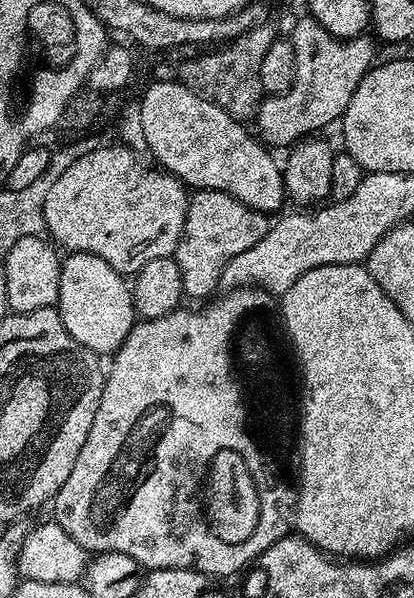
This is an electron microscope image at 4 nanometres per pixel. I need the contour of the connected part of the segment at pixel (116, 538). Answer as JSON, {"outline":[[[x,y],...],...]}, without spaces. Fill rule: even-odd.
{"outline":[[[237,287],[237,288],[235,288],[235,289],[232,289],[232,290],[229,290],[229,291],[228,291],[228,292],[227,292],[227,293],[224,293],[224,296],[222,296],[222,297],[221,297],[221,299],[220,299],[220,300],[218,300],[218,301],[217,301],[217,303],[212,303],[212,302],[209,302],[209,303],[208,303],[208,304],[207,304],[207,305],[204,305],[204,306],[208,306],[208,305],[209,305],[209,307],[204,307],[204,308],[202,308],[202,309],[201,309],[201,311],[184,311],[184,310],[185,310],[185,309],[177,309],[177,310],[174,310],[174,311],[172,311],[172,312],[170,312],[170,314],[168,314],[168,315],[163,315],[163,316],[162,316],[162,317],[158,317],[158,318],[157,318],[157,319],[140,319],[140,320],[139,320],[139,321],[138,321],[138,322],[136,322],[136,323],[135,323],[135,325],[134,325],[134,326],[132,326],[132,328],[131,328],[131,329],[130,329],[130,333],[129,333],[129,334],[128,334],[128,335],[127,335],[127,336],[126,336],[126,338],[125,338],[125,339],[124,339],[124,340],[123,340],[123,341],[122,341],[122,345],[121,345],[121,346],[120,346],[120,348],[118,348],[118,349],[117,349],[117,351],[116,351],[116,352],[114,352],[114,354],[113,354],[113,355],[112,355],[112,356],[111,356],[111,359],[110,359],[110,362],[112,362],[112,368],[110,368],[110,369],[109,369],[109,368],[107,368],[107,371],[106,371],[106,378],[105,378],[105,381],[104,381],[104,388],[103,388],[103,389],[102,389],[102,401],[101,401],[101,402],[100,402],[100,404],[99,404],[99,405],[98,405],[98,413],[94,413],[94,425],[90,425],[90,433],[89,433],[89,434],[88,434],[88,436],[87,436],[87,437],[86,437],[86,445],[82,445],[82,453],[78,453],[78,461],[74,461],[74,469],[70,469],[70,477],[66,477],[66,485],[62,485],[62,489],[58,489],[58,493],[57,493],[57,494],[56,494],[56,497],[55,497],[55,499],[53,499],[53,500],[51,500],[51,503],[50,503],[50,508],[51,508],[51,507],[52,507],[52,511],[53,511],[53,513],[54,513],[54,514],[56,514],[56,515],[53,515],[53,516],[54,516],[54,521],[55,521],[55,522],[56,522],[56,524],[57,524],[57,525],[58,525],[58,526],[60,526],[60,527],[61,527],[61,528],[62,528],[62,529],[66,529],[66,533],[70,533],[70,537],[74,537],[74,541],[78,541],[78,545],[82,545],[82,546],[83,546],[83,547],[85,547],[85,548],[86,548],[86,550],[88,550],[88,551],[89,551],[89,553],[103,553],[103,552],[105,552],[105,551],[113,551],[113,552],[114,552],[114,553],[126,553],[126,557],[134,557],[134,561],[138,561],[138,562],[139,562],[139,563],[140,563],[140,566],[141,566],[141,568],[144,568],[144,569],[194,569],[194,570],[195,570],[195,571],[197,571],[197,572],[198,572],[198,573],[202,573],[202,574],[203,574],[203,575],[206,575],[206,576],[209,576],[209,577],[215,577],[215,575],[236,575],[236,574],[238,574],[238,575],[237,575],[237,576],[239,576],[239,575],[240,575],[240,574],[241,574],[241,572],[243,572],[243,571],[244,571],[244,570],[245,570],[245,569],[247,569],[247,568],[249,568],[249,567],[251,567],[251,566],[252,566],[252,564],[253,564],[253,563],[255,563],[255,561],[256,561],[256,558],[257,558],[257,557],[258,557],[258,556],[259,556],[259,555],[261,555],[261,554],[262,554],[262,552],[263,552],[263,551],[265,551],[265,550],[266,550],[266,549],[270,549],[270,545],[274,545],[274,541],[278,541],[278,540],[279,540],[279,539],[280,539],[280,536],[281,536],[281,533],[284,533],[284,532],[287,532],[287,531],[288,531],[288,530],[289,530],[289,527],[290,527],[290,523],[289,523],[289,520],[288,520],[288,523],[287,523],[287,521],[286,521],[286,520],[284,520],[284,515],[283,515],[283,513],[282,513],[282,512],[280,512],[280,507],[288,507],[288,509],[292,509],[292,508],[295,508],[295,505],[296,505],[296,501],[297,501],[297,498],[298,498],[298,496],[299,496],[299,494],[300,494],[300,416],[301,416],[301,414],[302,414],[302,391],[301,391],[301,388],[300,388],[300,387],[299,387],[299,386],[298,386],[298,375],[297,375],[297,372],[296,372],[296,375],[295,375],[295,373],[294,373],[294,372],[292,372],[292,367],[291,367],[291,365],[290,365],[290,364],[288,364],[288,363],[287,363],[287,361],[286,361],[286,360],[284,360],[284,358],[286,358],[286,357],[287,357],[287,355],[290,355],[290,351],[289,351],[289,348],[288,348],[288,347],[287,347],[287,346],[286,346],[286,335],[285,335],[285,332],[284,332],[284,331],[283,331],[283,330],[282,330],[282,319],[281,319],[281,316],[280,316],[280,315],[279,315],[279,314],[278,314],[278,307],[277,307],[277,304],[276,304],[276,303],[275,303],[275,302],[272,302],[272,301],[269,301],[269,298],[268,298],[268,297],[267,297],[267,296],[264,296],[264,295],[260,295],[260,296],[258,296],[258,297],[260,297],[260,298],[258,298],[258,299],[252,299],[252,300],[250,300],[250,301],[249,301],[249,303],[244,303],[244,295],[245,295],[245,294],[247,294],[247,293],[248,293],[248,291],[247,291],[247,288],[245,288],[245,287]],[[232,343],[244,343],[244,347],[240,347],[240,348],[238,348],[238,349],[237,349],[237,351],[236,351],[236,355],[235,355],[235,353],[234,353],[234,352],[232,352]],[[222,449],[230,449],[230,450],[231,450],[231,451],[233,451],[233,452],[234,452],[234,453],[238,453],[238,454],[239,454],[239,455],[240,455],[240,456],[241,456],[241,457],[242,457],[242,461],[246,461],[246,465],[247,465],[247,466],[248,466],[248,468],[249,468],[249,469],[250,469],[250,477],[254,477],[254,481],[255,481],[255,482],[256,482],[256,488],[257,488],[257,489],[258,489],[258,501],[259,501],[259,502],[260,502],[260,525],[259,525],[259,527],[256,527],[256,528],[255,528],[255,529],[254,529],[254,533],[253,533],[253,534],[252,534],[252,535],[251,535],[251,536],[250,536],[250,537],[246,537],[246,541],[242,541],[242,542],[241,542],[241,543],[224,543],[224,542],[222,542],[222,541],[221,541],[221,540],[220,540],[220,538],[219,538],[219,537],[217,537],[217,535],[214,535],[214,534],[213,534],[213,533],[212,533],[212,529],[211,529],[211,526],[210,526],[210,524],[209,524],[209,522],[208,522],[208,520],[207,520],[207,518],[206,518],[206,515],[205,515],[205,512],[204,512],[204,511],[203,511],[203,510],[202,510],[202,503],[201,503],[201,500],[200,500],[200,503],[199,503],[199,501],[198,501],[198,500],[196,500],[196,494],[198,494],[198,493],[199,493],[199,491],[200,491],[200,494],[201,494],[201,491],[202,491],[202,484],[203,484],[203,483],[204,483],[204,482],[205,482],[205,479],[206,479],[206,472],[207,472],[207,470],[208,470],[208,465],[209,465],[209,463],[211,463],[211,461],[212,461],[212,459],[213,459],[213,458],[214,458],[214,456],[215,456],[215,455],[217,455],[217,454],[218,454],[218,452],[219,452],[219,451],[221,451],[221,450],[222,450]]]}

